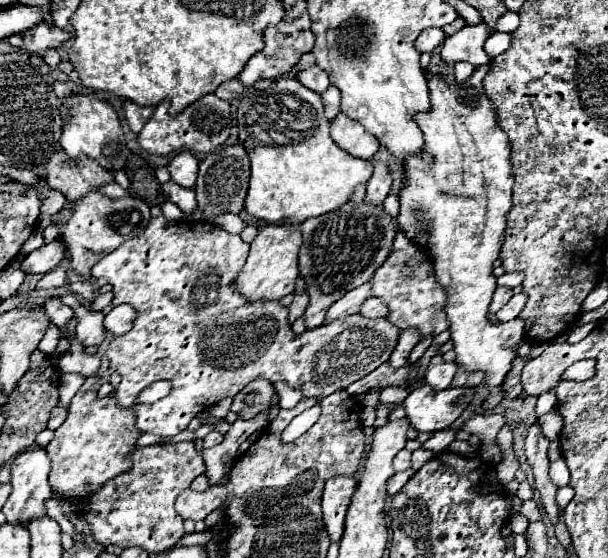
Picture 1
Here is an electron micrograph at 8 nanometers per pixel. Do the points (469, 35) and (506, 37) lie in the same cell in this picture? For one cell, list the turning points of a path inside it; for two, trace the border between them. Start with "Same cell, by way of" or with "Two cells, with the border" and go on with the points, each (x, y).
Two cells, with the border (491, 59), (488, 56), (488, 54), (486, 54), (485, 43), (486, 40), (493, 34), (493, 31)

